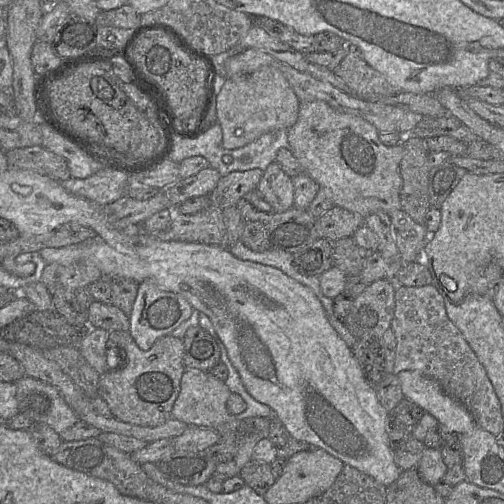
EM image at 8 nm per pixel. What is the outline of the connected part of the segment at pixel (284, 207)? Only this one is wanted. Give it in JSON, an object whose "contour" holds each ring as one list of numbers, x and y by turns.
{"contour":[[274,161,264,171,257,192,271,206,274,213,285,212,294,206,294,186,289,177]]}

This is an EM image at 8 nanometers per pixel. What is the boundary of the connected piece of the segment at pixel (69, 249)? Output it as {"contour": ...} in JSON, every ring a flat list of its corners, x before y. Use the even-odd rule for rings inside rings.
{"contour":[[144,232,136,238,131,248,122,252,94,237,64,247,42,248,39,254,47,264,93,264,105,278,124,278,137,283,150,280,163,290,183,296,194,309,210,318,247,392,256,401,269,406,274,418,284,425,292,437,325,450,385,487,401,475,402,470,394,461,394,449,388,439,390,413,380,404,375,386,367,381,351,348,329,323,314,292,281,270,240,260,225,246,161,240]]}

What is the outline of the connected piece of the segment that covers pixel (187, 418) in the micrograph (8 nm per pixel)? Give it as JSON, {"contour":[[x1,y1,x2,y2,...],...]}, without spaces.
{"contour":[[186,369,181,378,180,393,173,405,171,417,190,427,217,428,233,418,226,407,231,394,226,383,214,377,210,372]]}

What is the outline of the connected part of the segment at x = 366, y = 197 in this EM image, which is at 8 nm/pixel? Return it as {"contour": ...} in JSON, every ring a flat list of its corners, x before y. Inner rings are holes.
{"contour":[[324,101,300,103,297,121,288,129,288,142,304,172,318,183,334,206,356,213,362,218,377,211,384,211,389,215,392,211,401,209,400,192,403,180,400,162,404,149,401,143,394,146,384,145,379,139,377,128,366,120,338,112]]}

